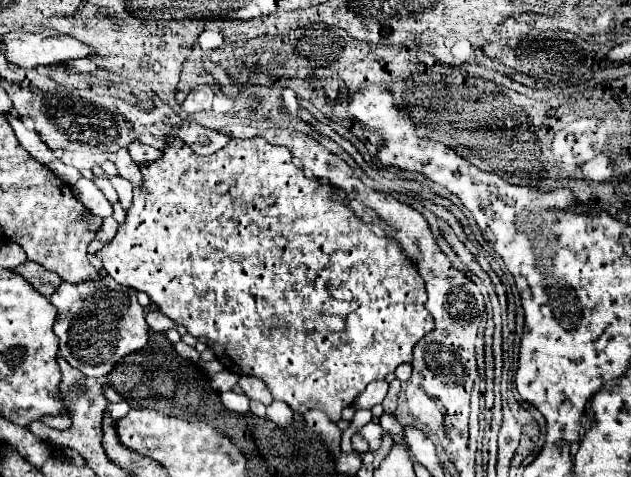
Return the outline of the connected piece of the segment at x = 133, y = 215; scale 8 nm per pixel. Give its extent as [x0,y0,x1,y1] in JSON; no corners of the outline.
[99,138,433,420]

